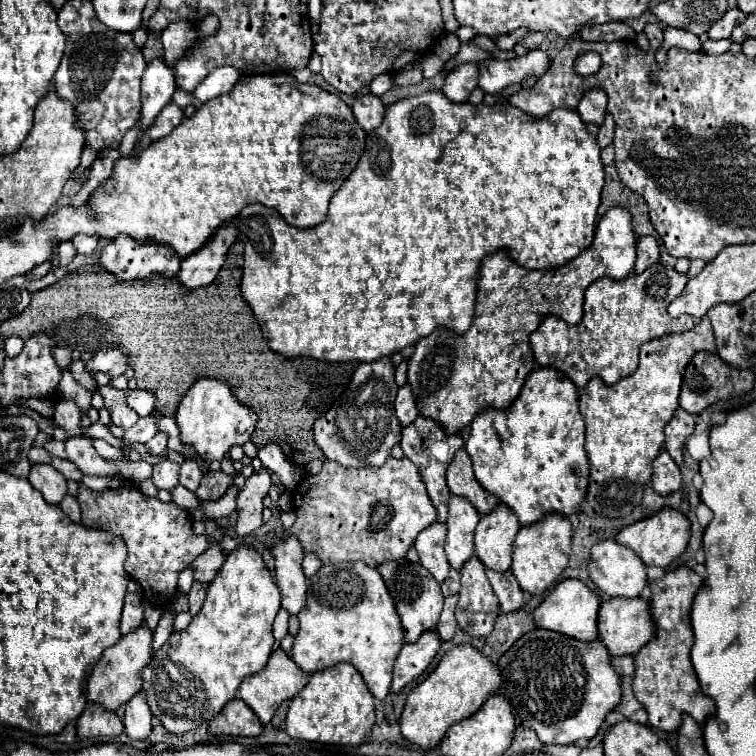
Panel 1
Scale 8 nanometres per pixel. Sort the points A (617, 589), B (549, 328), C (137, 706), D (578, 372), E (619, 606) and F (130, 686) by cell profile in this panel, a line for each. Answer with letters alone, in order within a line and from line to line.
A
B D
C
E
F

